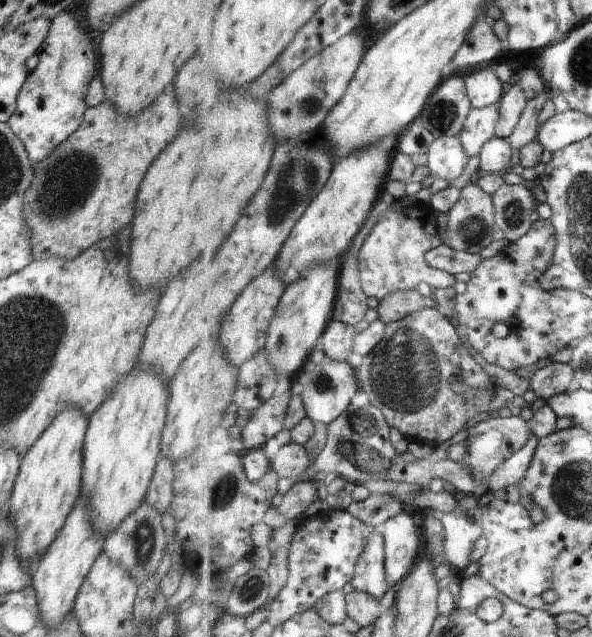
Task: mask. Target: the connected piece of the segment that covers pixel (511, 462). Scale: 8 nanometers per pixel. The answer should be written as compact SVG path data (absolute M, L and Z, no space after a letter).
M534 437L520 453L516 453L514 459L508 459L498 471L496 475L490 478L490 489L506 489L510 485L520 485L524 481L524 477L528 475L528 469L532 467L532 461L536 457L536 449L540 443L540 438Z

